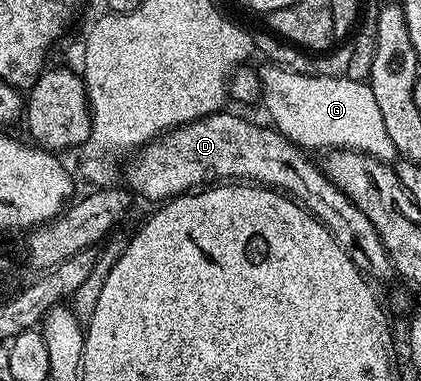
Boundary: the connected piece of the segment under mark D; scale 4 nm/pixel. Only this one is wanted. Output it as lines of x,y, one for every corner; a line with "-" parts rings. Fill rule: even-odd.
226,112
210,113
207,117
201,117
199,121
189,121
177,129
163,132
147,145
143,145
127,160
131,161
127,163
126,169
124,165
124,181
125,177
127,181
125,184
135,194
143,193
148,200
154,201
153,203
165,203
183,193
189,193
199,187
209,187
215,183
253,183
268,189
277,189
287,197
294,198
302,208
318,218
338,240
340,247
344,247
346,254
358,264
359,269
365,271
371,278
379,277
382,281
392,277
394,264
390,262
390,256
380,235
376,235
376,227
372,227
368,215
364,215
364,211
360,211
360,207
356,207
356,203
352,203
352,199
348,199
348,195
344,195
344,191
340,191
340,187
336,187
332,179
328,179
321,164
310,158
313,156
307,155
302,146
290,141
269,124
257,125
254,121
245,121
234,113

